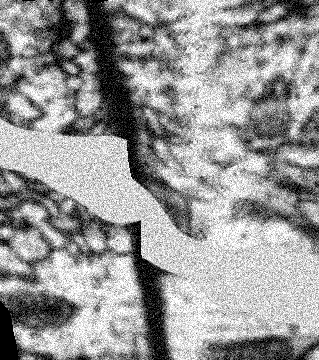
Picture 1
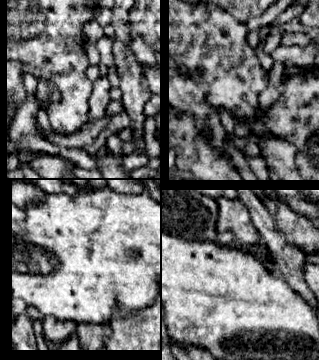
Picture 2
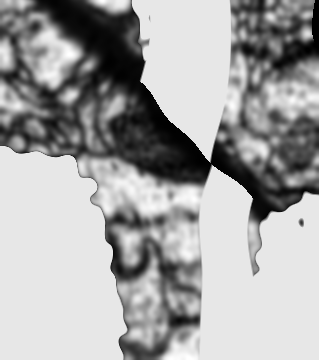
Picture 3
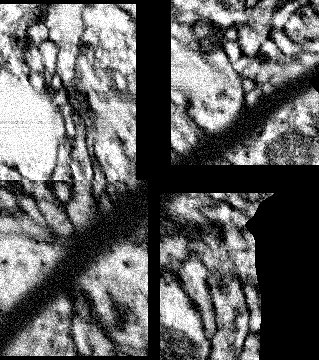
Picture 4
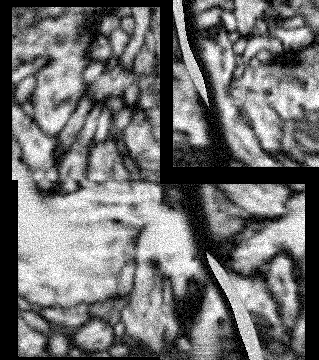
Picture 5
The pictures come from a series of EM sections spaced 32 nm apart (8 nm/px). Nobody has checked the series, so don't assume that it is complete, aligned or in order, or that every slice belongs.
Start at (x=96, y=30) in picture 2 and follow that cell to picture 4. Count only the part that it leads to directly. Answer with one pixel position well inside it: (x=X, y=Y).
(x=40, y=32)

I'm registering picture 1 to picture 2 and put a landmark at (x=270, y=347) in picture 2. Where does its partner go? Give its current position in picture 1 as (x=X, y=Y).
(x=239, y=359)

